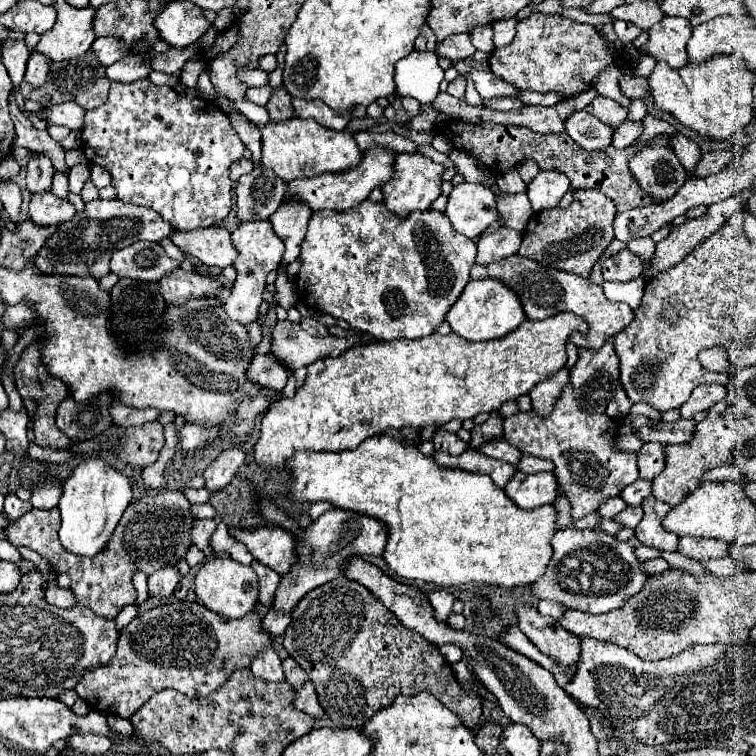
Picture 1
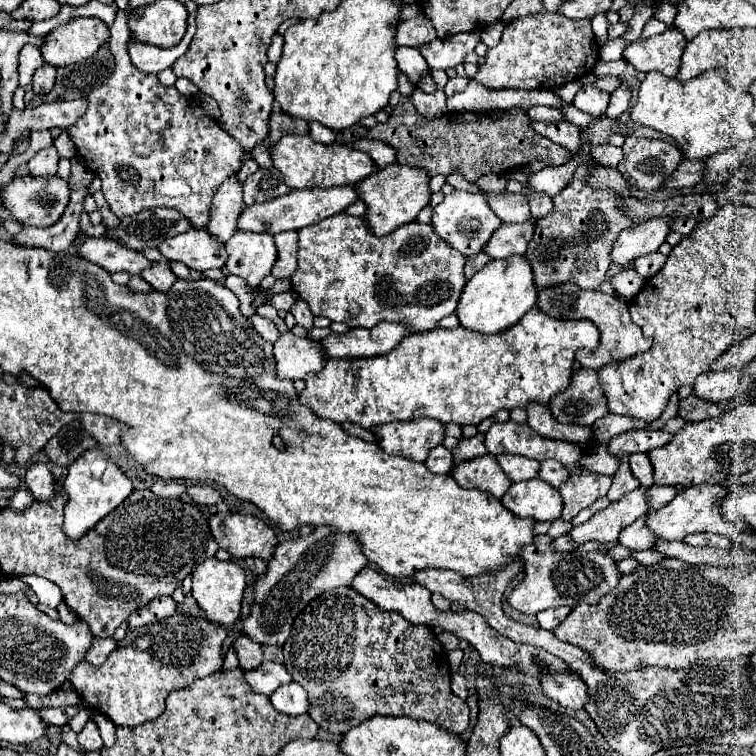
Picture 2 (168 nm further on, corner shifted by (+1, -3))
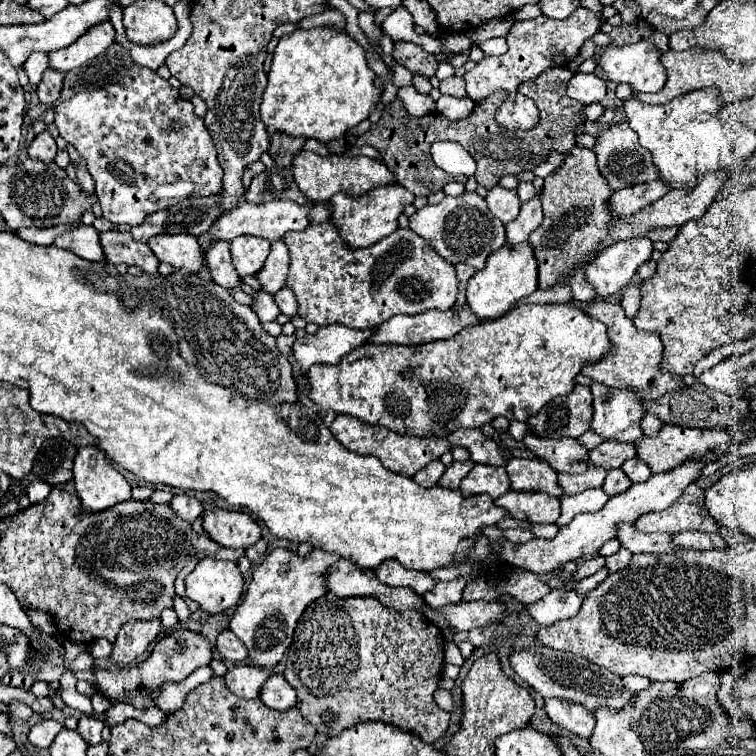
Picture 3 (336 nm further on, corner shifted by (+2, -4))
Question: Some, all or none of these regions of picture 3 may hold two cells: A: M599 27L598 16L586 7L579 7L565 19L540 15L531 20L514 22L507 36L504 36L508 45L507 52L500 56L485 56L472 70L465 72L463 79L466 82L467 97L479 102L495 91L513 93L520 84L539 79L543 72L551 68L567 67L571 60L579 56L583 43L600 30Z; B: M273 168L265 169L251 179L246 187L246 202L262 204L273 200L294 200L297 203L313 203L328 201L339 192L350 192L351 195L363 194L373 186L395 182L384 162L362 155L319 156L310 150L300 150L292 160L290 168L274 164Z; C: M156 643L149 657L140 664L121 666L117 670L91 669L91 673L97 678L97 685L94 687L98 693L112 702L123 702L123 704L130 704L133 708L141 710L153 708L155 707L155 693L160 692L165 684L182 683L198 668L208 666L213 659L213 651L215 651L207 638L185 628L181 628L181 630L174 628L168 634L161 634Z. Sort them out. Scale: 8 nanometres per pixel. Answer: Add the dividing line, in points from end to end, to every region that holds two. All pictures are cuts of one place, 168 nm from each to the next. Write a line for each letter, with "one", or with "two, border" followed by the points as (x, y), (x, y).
A: one
B: two, border (291, 168), (292, 178), (296, 185), (310, 200)
C: one

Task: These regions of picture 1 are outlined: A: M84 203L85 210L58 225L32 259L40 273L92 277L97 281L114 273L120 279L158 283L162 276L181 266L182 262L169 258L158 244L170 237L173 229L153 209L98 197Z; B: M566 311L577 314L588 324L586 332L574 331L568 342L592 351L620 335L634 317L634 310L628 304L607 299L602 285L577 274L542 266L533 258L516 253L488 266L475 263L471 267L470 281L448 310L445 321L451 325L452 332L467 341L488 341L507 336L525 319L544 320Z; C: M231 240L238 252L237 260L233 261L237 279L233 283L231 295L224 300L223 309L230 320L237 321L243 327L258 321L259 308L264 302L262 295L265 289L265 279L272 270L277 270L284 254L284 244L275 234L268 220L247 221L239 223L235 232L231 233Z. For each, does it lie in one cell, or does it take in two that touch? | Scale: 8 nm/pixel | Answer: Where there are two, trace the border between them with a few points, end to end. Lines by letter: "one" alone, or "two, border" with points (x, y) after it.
A: two, border (157, 243), (141, 239), (120, 247), (109, 258), (110, 272)
B: two, border (470, 279), (493, 277), (501, 281), (516, 295), (526, 318)
C: one

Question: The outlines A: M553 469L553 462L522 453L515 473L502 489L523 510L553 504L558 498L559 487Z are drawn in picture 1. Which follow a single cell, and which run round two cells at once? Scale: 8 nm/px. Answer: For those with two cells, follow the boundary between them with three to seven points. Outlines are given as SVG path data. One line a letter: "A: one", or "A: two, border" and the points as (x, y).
A: two, border (516, 471), (519, 470), (526, 473), (552, 472)

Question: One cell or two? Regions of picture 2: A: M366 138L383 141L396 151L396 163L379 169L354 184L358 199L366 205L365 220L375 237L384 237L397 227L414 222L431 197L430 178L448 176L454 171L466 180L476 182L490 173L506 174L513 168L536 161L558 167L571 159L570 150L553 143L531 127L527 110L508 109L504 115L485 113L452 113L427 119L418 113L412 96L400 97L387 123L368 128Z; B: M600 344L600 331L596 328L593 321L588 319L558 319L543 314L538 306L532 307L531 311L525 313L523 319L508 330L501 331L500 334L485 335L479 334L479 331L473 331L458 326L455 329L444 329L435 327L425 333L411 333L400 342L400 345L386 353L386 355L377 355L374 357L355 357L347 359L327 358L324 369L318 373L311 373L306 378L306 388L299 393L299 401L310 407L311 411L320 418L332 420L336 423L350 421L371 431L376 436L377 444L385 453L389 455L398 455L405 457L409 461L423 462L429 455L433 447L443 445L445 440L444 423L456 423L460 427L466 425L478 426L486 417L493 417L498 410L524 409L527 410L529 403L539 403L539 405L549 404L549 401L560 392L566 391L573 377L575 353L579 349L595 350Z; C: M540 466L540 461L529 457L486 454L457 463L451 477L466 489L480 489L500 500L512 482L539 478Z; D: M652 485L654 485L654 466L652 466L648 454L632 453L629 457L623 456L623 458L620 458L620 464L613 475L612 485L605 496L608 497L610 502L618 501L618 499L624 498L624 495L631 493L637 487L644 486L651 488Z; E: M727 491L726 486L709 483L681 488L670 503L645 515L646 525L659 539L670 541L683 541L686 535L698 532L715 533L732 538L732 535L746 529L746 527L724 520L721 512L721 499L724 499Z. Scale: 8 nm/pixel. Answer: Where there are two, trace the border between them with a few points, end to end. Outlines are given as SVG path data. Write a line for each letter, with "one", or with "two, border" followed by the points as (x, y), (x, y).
A: two, border (396, 164), (415, 166), (422, 169), (430, 177)
B: two, border (443, 423), (436, 418), (424, 416), (411, 420), (376, 424), (369, 430)
C: two, border (496, 456), (495, 459), (501, 470), (513, 481)
D: two, border (629, 457), (629, 468), (640, 485)
E: one

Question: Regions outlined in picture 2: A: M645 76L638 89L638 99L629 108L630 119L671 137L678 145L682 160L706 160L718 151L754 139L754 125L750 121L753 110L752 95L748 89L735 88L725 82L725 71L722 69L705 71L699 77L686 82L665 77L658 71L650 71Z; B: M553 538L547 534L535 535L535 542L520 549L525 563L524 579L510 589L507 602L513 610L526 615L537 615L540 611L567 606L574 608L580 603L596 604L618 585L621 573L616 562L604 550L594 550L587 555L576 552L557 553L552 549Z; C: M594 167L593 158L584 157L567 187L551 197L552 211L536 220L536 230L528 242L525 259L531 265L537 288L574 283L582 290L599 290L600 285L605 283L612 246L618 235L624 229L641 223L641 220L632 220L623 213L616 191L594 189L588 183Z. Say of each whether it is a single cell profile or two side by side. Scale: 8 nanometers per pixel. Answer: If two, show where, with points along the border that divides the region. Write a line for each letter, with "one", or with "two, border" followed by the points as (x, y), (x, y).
A: one
B: one
C: one

